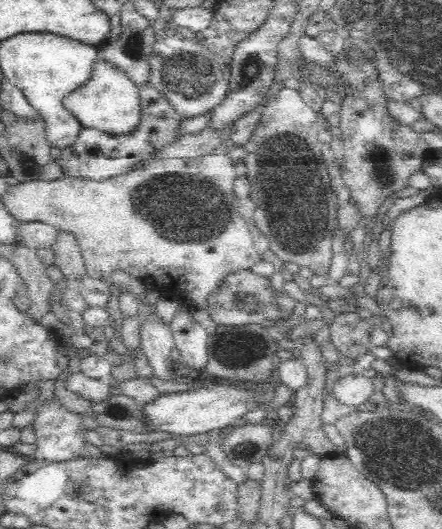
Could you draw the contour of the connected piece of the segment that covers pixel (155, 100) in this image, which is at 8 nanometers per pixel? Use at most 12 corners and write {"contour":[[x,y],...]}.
{"contour":[[154,86],[139,87],[128,135],[82,127],[54,158],[61,175],[102,181],[174,140],[181,118]]}

